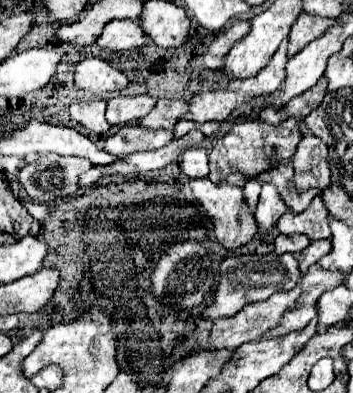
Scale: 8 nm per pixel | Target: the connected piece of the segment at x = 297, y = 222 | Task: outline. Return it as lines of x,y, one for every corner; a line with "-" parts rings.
316,196
302,214
292,214
290,210
282,214
276,228
284,236
306,234
310,240
332,238
332,232
328,226
328,210
320,196

